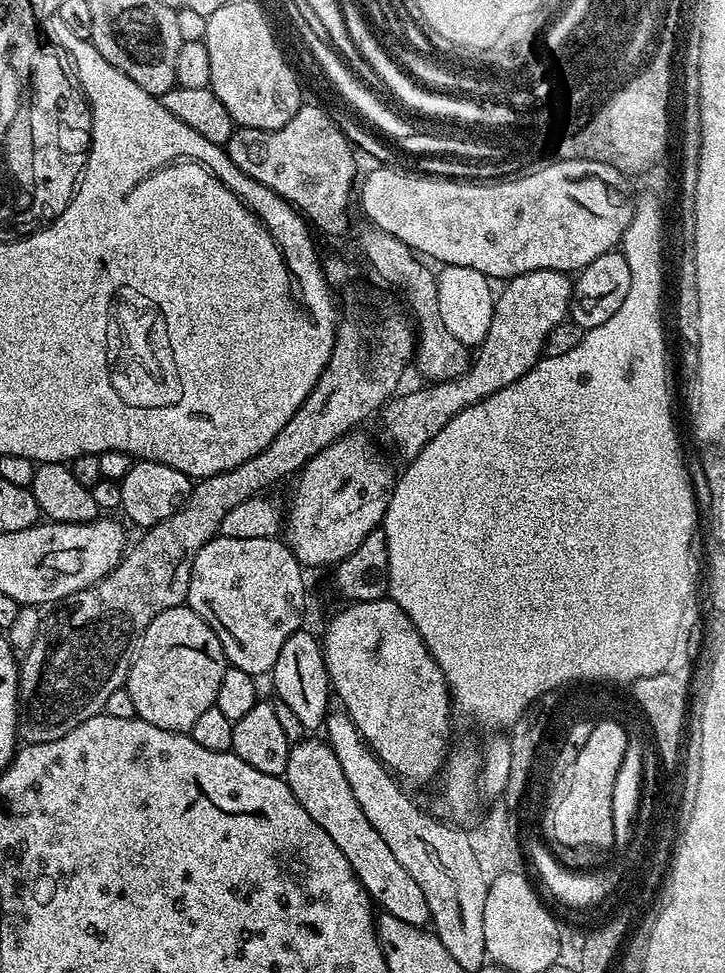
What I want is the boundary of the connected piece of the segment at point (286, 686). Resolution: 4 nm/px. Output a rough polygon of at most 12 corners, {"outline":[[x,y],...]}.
{"outline":[[317,633],[290,634],[270,679],[305,730],[323,729],[330,681]]}

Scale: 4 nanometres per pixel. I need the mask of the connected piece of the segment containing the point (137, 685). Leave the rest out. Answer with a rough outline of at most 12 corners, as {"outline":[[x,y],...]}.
{"outline":[[192,608],[146,626],[126,687],[137,717],[191,733],[229,666]]}

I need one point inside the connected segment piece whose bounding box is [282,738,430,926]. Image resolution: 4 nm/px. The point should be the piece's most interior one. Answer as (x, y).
(315, 777)

